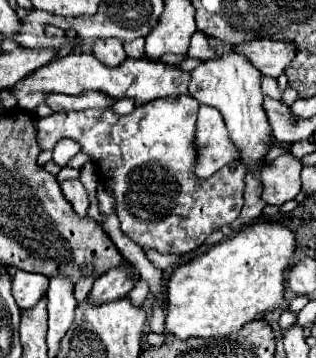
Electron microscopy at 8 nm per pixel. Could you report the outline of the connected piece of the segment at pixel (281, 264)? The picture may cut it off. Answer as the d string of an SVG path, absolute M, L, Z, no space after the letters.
M253 223L237 235L209 247L203 255L177 267L167 281L167 333L177 339L237 333L245 323L275 311L285 299L285 273L297 237L281 223Z

